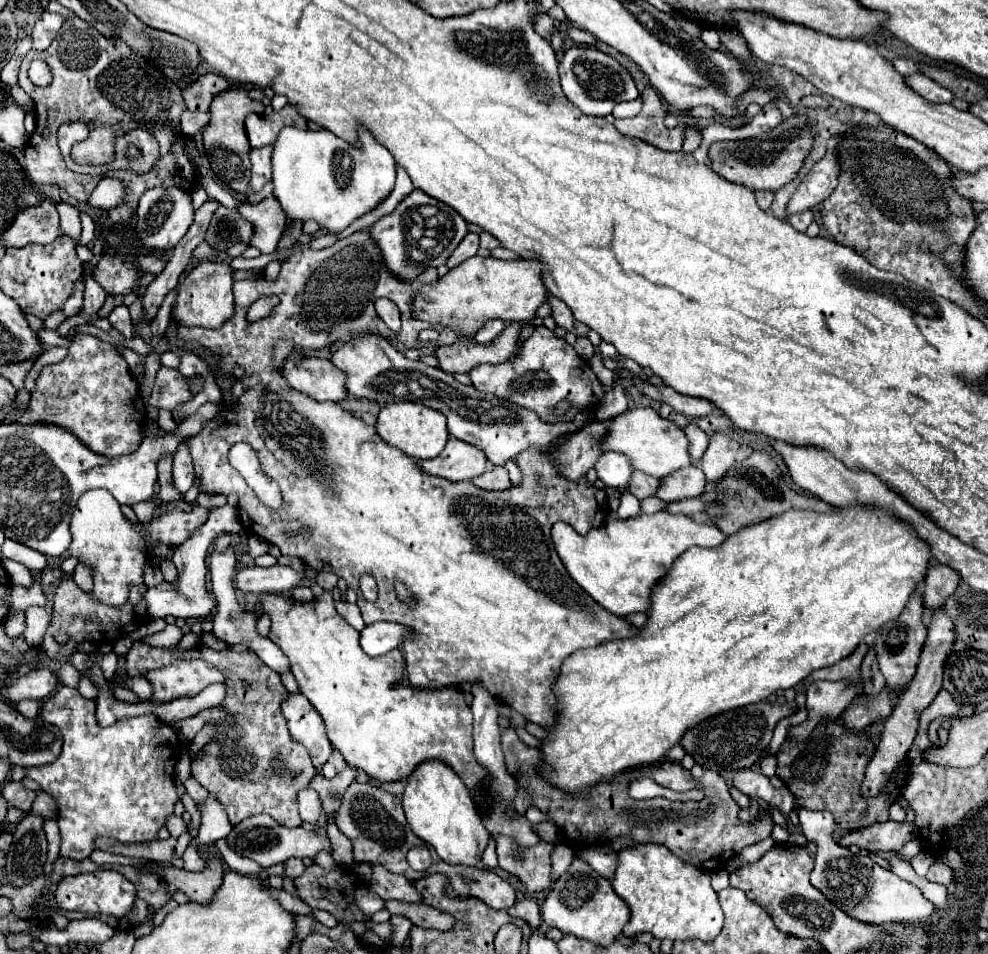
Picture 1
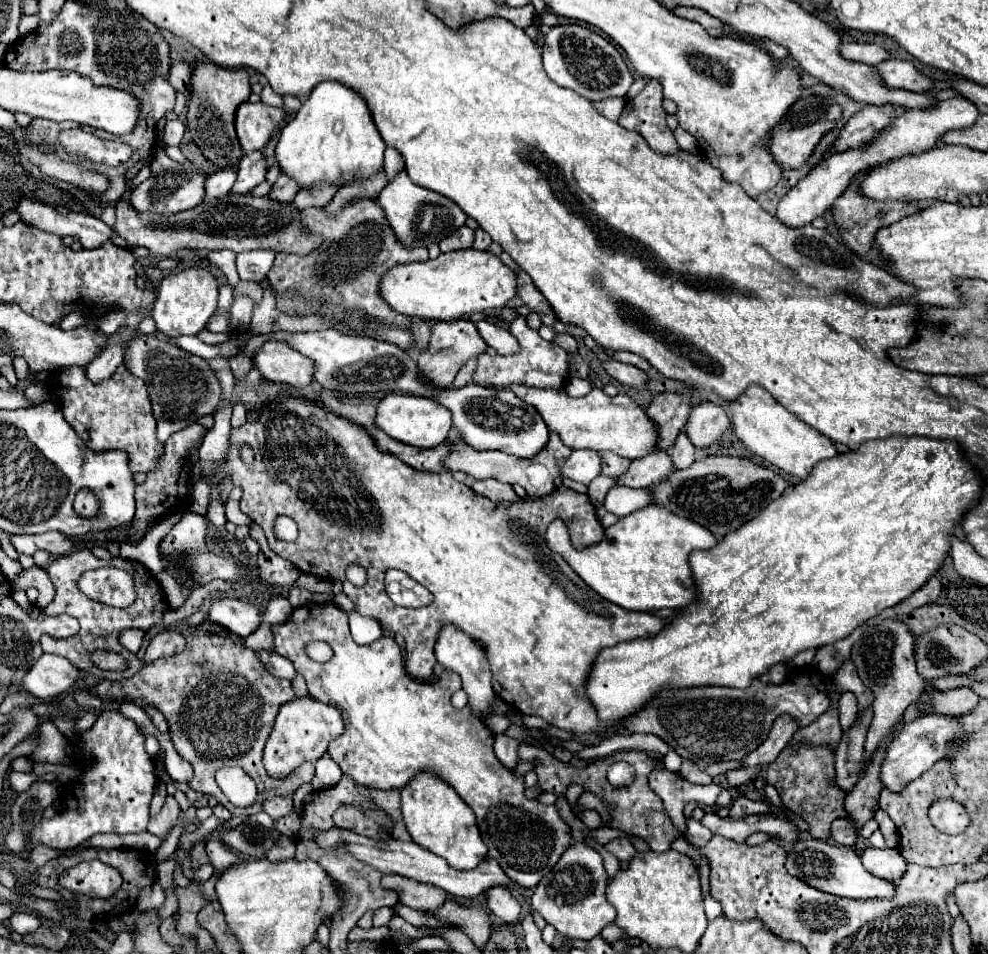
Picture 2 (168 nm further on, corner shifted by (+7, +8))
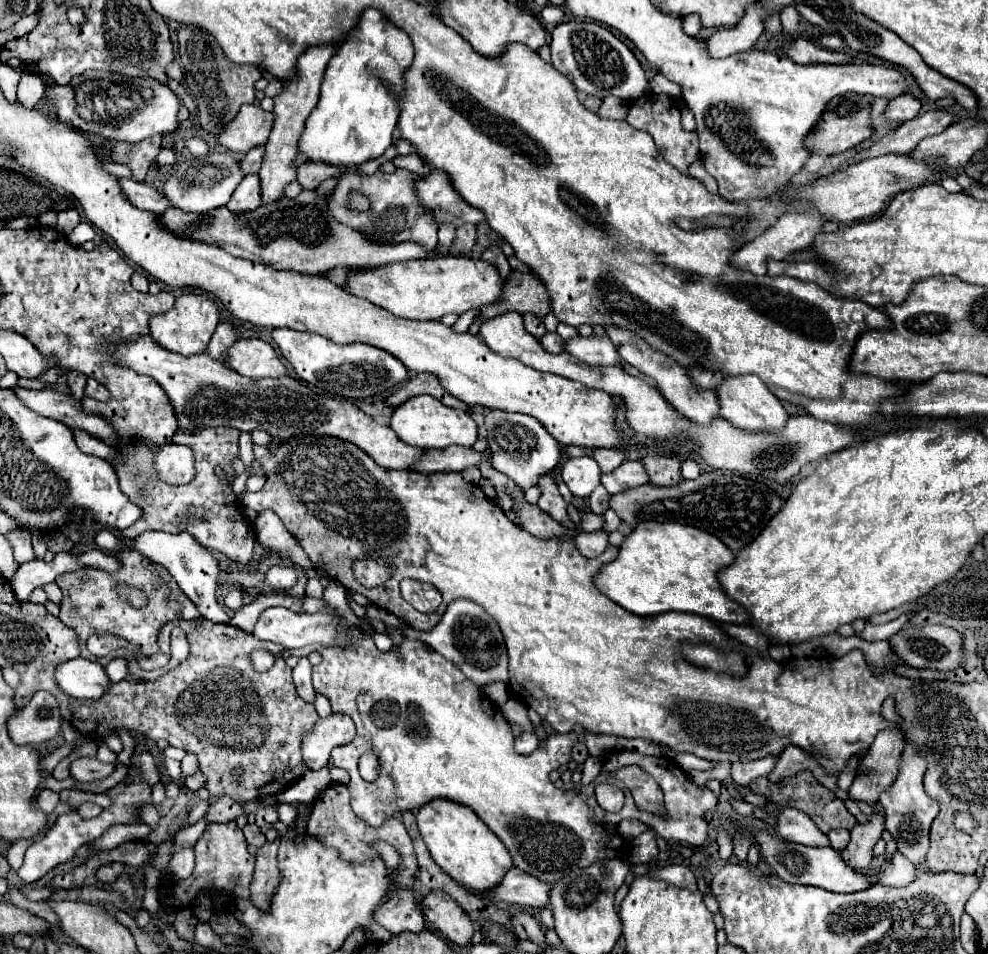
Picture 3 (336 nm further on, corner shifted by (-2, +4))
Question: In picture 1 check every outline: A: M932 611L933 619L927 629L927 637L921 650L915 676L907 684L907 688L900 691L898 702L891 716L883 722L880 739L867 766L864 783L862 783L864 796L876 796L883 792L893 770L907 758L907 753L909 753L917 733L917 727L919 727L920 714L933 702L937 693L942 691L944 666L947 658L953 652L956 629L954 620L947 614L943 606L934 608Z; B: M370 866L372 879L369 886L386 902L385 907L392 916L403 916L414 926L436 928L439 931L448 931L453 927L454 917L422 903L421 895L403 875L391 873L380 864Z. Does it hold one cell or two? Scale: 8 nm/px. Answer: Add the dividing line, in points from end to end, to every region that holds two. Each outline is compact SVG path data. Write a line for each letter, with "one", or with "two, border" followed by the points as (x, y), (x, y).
A: one
B: two, border (386, 902), (390, 898), (408, 902), (421, 902)

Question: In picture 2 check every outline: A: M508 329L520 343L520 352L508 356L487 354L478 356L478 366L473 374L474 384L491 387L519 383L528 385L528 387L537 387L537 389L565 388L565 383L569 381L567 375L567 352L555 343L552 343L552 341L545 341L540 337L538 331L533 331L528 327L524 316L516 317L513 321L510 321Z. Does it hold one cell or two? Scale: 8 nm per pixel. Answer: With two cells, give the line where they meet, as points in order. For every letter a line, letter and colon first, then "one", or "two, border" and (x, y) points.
A: one

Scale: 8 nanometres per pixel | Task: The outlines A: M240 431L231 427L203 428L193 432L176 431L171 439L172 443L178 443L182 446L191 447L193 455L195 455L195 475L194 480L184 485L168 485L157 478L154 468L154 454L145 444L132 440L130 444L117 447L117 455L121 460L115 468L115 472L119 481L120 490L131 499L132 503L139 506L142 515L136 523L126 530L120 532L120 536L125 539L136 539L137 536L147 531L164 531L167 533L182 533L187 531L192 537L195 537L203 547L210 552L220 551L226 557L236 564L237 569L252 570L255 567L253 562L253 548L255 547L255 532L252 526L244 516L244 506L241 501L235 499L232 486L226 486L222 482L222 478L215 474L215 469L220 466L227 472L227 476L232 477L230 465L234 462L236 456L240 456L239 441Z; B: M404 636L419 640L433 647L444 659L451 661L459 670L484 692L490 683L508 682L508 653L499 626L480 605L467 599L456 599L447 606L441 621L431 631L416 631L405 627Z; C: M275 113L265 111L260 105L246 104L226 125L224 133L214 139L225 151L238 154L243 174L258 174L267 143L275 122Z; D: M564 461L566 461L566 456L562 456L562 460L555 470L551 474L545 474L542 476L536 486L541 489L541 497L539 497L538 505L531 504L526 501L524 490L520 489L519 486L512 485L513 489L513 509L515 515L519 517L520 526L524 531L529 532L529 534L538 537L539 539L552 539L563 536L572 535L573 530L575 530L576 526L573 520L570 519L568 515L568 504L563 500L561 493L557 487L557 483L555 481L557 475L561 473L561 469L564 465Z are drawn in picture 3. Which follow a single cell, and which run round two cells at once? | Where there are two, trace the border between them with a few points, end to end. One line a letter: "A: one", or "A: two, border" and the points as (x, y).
A: one
B: one
C: two, border (263, 146), (252, 147), (240, 157)
D: two, border (537, 506), (554, 519), (571, 532)

